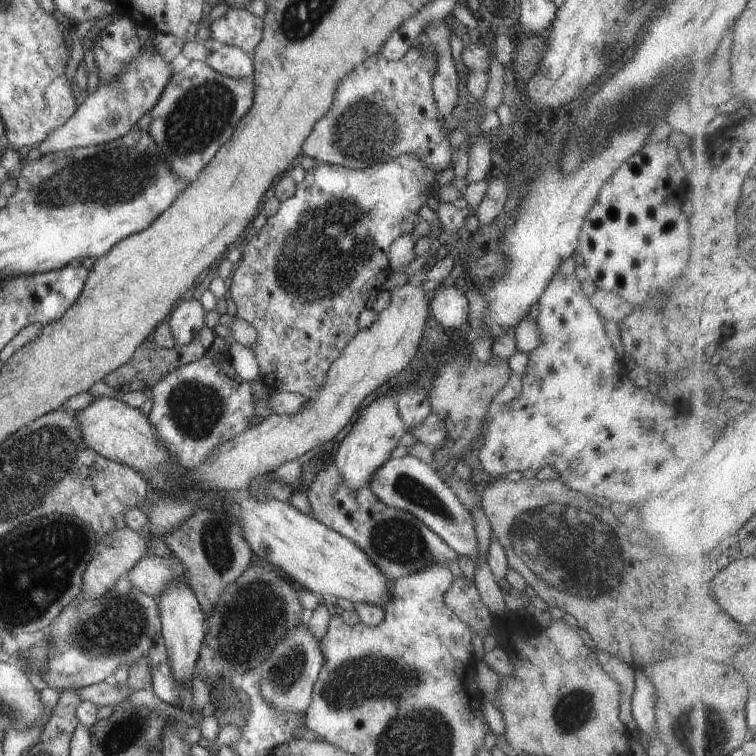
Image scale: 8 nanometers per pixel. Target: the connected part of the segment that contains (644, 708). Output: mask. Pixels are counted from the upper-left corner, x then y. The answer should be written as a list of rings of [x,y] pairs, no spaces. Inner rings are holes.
[[[635,671],[635,691],[631,698],[631,711],[637,722],[637,730],[642,730],[651,738],[655,733],[655,706],[657,694],[655,684],[644,671]]]

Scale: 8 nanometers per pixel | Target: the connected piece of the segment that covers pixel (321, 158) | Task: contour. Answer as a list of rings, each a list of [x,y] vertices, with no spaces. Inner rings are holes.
[[[427,42],[419,48],[412,48],[398,61],[388,61],[380,51],[368,56],[362,64],[354,66],[336,86],[334,101],[330,110],[318,120],[310,136],[302,144],[302,155],[313,158],[322,165],[339,165],[350,170],[364,170],[376,164],[386,164],[402,154],[414,154],[434,174],[449,167],[452,148],[444,134],[443,122],[434,100],[432,80],[436,75],[437,54],[434,46]]]

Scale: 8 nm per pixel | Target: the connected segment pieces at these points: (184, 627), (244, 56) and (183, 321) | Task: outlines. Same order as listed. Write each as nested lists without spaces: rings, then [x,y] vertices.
[[[180,582],[175,587],[170,587],[157,600],[159,602],[159,615],[161,616],[161,633],[165,640],[174,678],[178,682],[191,680],[195,675],[194,666],[196,666],[200,650],[204,644],[207,616],[194,591],[186,583]]]
[[[217,45],[205,64],[226,77],[246,79],[253,76],[252,56],[233,45]]]
[[[182,300],[178,307],[173,309],[170,321],[176,345],[190,344],[205,327],[205,316],[206,310],[200,300]]]

